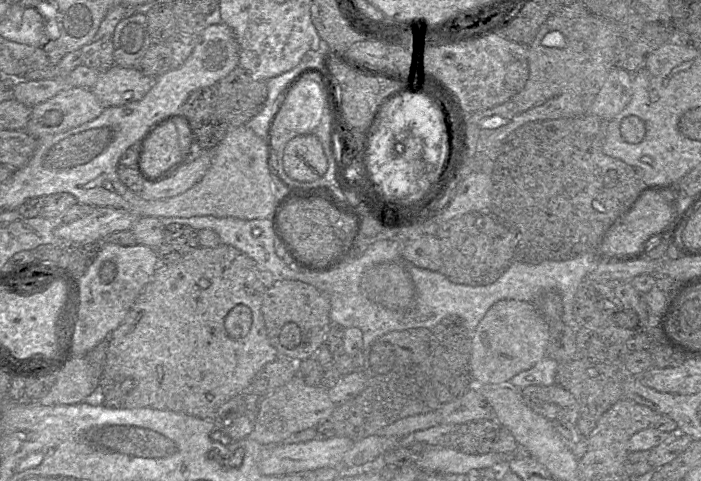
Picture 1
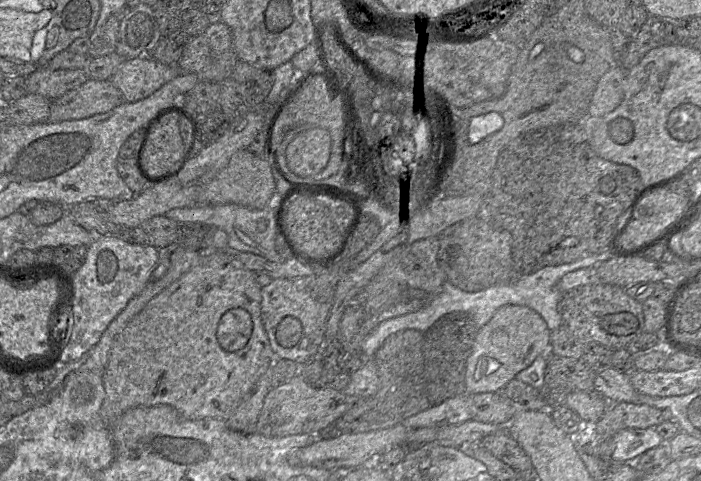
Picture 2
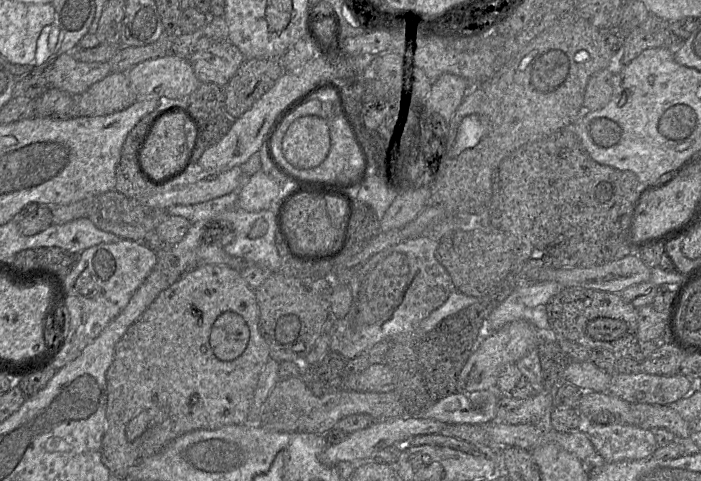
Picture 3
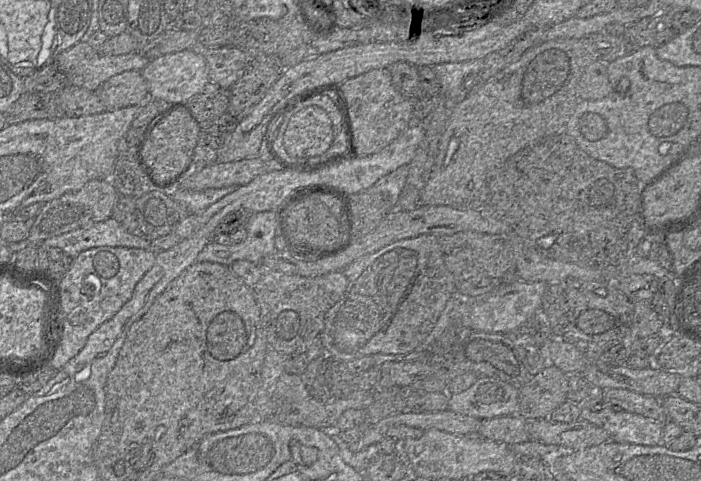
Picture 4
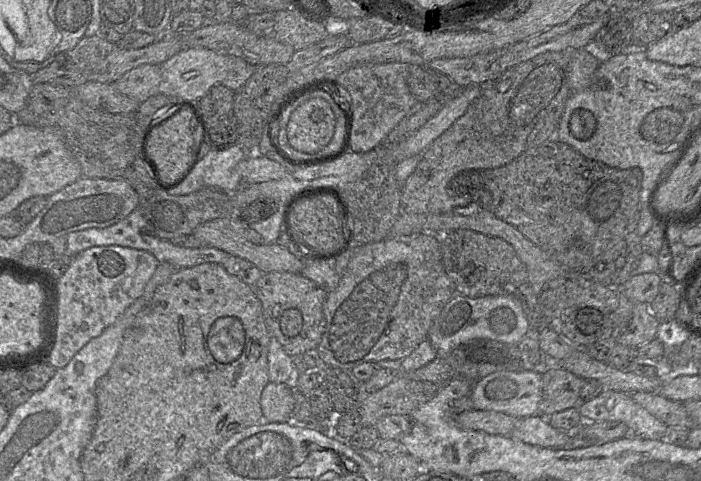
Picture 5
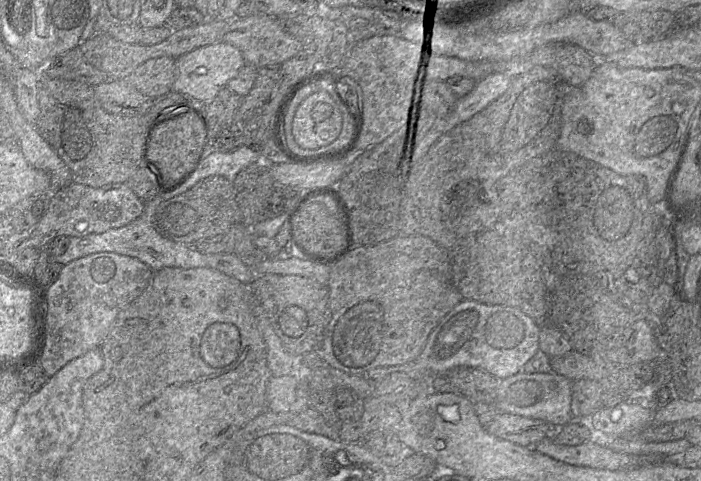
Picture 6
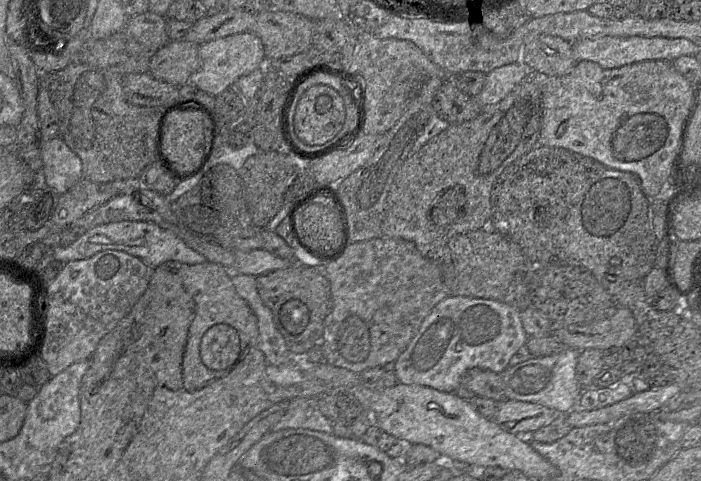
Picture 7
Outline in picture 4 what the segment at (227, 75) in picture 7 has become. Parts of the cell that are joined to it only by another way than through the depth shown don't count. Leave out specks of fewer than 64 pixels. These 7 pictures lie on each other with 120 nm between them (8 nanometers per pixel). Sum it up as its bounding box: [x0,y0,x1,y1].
[141,49,210,102]

